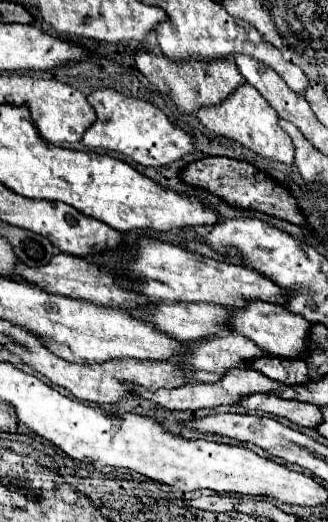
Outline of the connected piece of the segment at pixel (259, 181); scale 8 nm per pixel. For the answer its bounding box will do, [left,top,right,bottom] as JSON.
[181,158,305,226]

